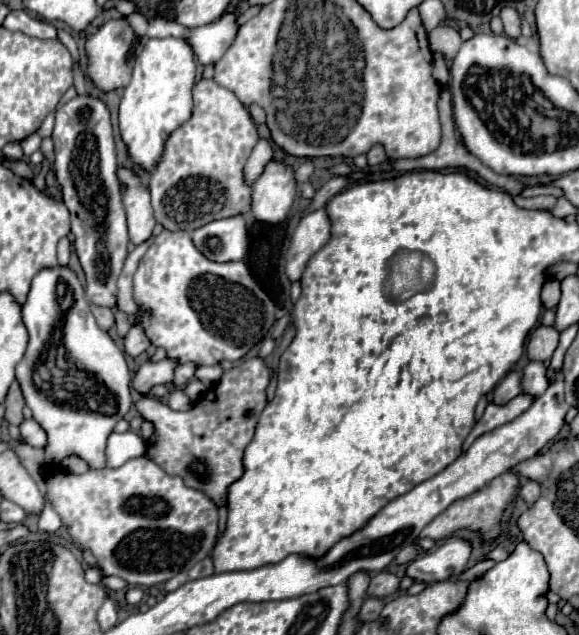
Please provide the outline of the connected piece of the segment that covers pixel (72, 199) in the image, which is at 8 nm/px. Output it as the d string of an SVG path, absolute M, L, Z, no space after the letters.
M89 94L75 96L55 112L55 130L53 130L53 144L55 144L55 176L63 190L63 204L71 212L71 232L75 234L75 248L79 262L87 276L87 298L97 306L113 308L117 302L117 278L121 274L123 262L127 258L127 222L125 222L125 210L121 202L121 188L117 182L117 156L115 156L115 142L113 142L113 130L109 120L107 106Z

